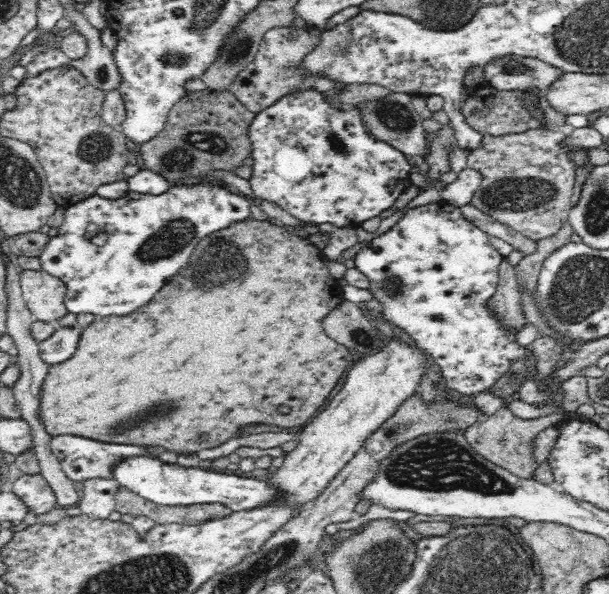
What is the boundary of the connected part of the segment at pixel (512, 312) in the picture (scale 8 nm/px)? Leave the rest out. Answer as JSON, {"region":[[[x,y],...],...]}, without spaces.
{"region":[[[506,257],[500,263],[500,281],[490,306],[502,316],[503,323],[513,329],[520,331],[527,324],[520,306],[520,293],[518,292],[518,279],[516,279],[517,267],[512,265]]]}

